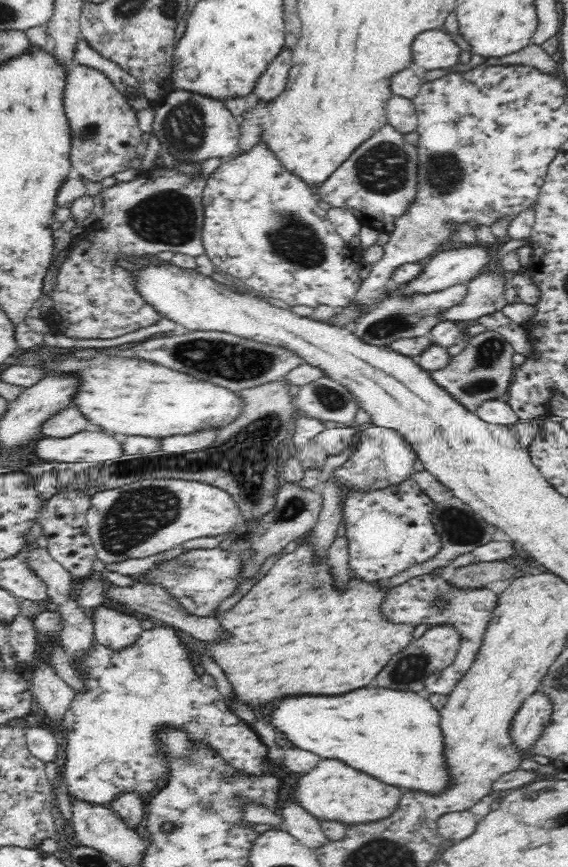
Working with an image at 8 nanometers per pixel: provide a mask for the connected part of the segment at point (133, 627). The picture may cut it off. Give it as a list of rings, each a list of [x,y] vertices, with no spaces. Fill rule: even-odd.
[[[102,604],[96,606],[90,616],[94,623],[95,642],[107,646],[114,652],[134,644],[143,630],[140,618],[126,615]]]

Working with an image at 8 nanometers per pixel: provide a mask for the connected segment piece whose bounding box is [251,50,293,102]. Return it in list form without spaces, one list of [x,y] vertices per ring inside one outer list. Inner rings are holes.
[[[284,50],[266,70],[266,74],[257,80],[257,84],[254,85],[252,96],[255,96],[257,100],[270,102],[282,94],[284,88],[286,88],[286,82],[289,76],[289,70],[291,69],[293,57],[291,51]]]

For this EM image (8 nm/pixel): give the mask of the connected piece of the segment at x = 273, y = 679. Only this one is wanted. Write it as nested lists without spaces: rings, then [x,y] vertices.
[[[305,538],[298,541],[297,548],[285,555],[282,555],[275,564],[268,570],[268,572],[256,582],[252,588],[238,601],[232,608],[221,613],[217,617],[220,626],[227,632],[225,639],[217,641],[206,641],[204,648],[206,648],[209,656],[215,660],[216,664],[222,668],[224,674],[227,676],[230,684],[232,684],[232,694],[234,694],[234,702],[240,702],[244,706],[248,706],[250,710],[260,712],[264,706],[270,706],[282,698],[288,696],[298,696],[298,694],[322,694],[322,696],[334,696],[334,694],[346,694],[346,692],[356,690],[356,688],[371,686],[379,672],[390,662],[390,659],[401,650],[404,650],[412,641],[412,632],[416,628],[412,624],[394,624],[386,620],[380,614],[381,604],[384,602],[386,593],[391,588],[379,588],[377,581],[375,582],[356,582],[356,578],[352,578],[348,582],[346,592],[338,592],[332,588],[332,578],[329,566],[325,563],[327,554],[324,558],[317,560],[315,552],[311,544],[305,541]]]

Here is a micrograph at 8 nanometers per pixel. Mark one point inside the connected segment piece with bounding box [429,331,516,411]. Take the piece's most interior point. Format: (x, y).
(482, 371)

